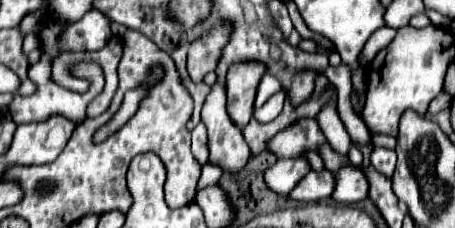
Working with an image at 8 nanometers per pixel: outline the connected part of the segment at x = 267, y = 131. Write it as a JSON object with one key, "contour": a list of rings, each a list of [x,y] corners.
{"contour":[[[251,120],[245,128],[243,128],[243,136],[251,148],[251,154],[257,156],[261,152],[267,150],[267,138],[275,136],[279,130],[287,128],[285,122],[269,122],[269,124],[259,124],[257,120]]]}

